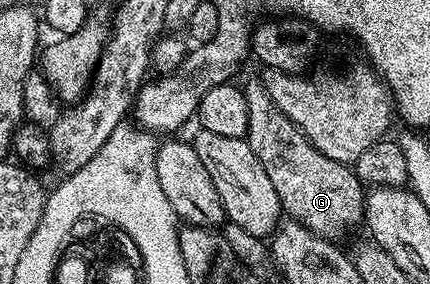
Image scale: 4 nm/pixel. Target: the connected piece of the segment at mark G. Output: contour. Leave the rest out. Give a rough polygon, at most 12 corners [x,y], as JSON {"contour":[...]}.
{"contour":[[244,83],[245,140],[283,212],[335,241],[367,192]]}

